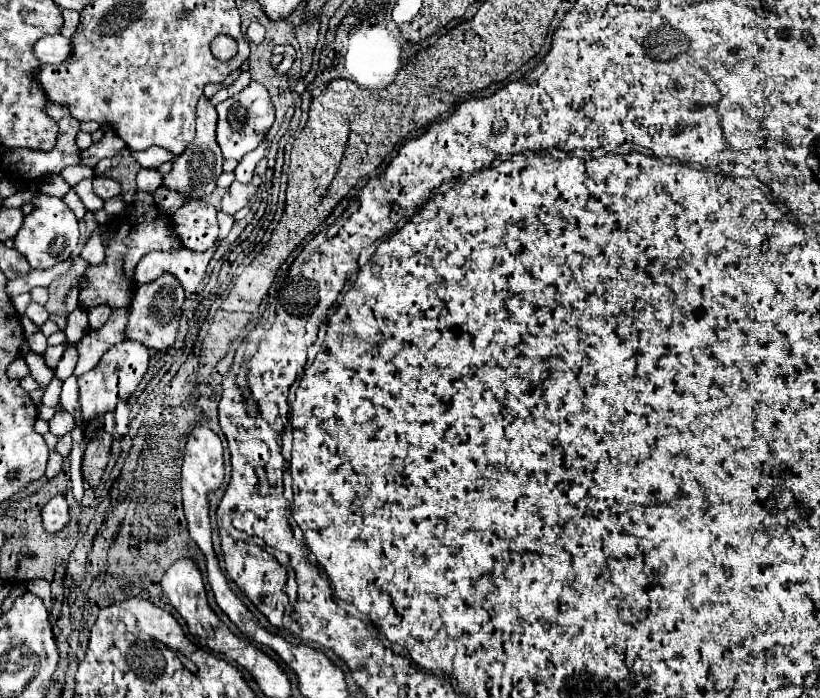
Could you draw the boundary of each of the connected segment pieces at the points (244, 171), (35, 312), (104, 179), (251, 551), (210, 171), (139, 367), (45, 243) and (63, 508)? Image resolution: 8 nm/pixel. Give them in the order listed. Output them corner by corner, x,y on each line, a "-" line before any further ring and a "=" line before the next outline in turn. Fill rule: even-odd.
264,140
254,152
250,152
250,154
246,154
240,162
238,162
238,168
234,170
234,174
236,174
236,180
240,180
240,182
250,182
252,180
252,174
254,174
254,168
256,168
256,164
262,160
262,156
264,156
264,152
266,152
266,148
268,148
268,142
=
30,302
30,304
28,304
28,308
26,308
26,316
28,316
34,324
38,324
38,326
42,326
42,324
48,320
48,312
46,312
46,308
40,306
40,304
36,304
36,302
=
94,176
92,184
94,184
94,194
100,196
102,200
120,194
120,186
118,186
118,182
114,182
114,180
108,178
108,176
=
223,527
219,535
226,572
230,574
230,578
252,600
252,604
270,620
272,626
282,628
282,616
284,616
284,610
288,606
288,594
284,590
286,588
286,580
288,580
288,572
285,565
280,564
272,554
268,554
264,548
260,548
254,542
234,540
=
202,96
198,101
198,114
196,114
196,138
190,142
190,146
174,158
174,164
172,164
172,170
164,176
164,182
162,186
168,188
168,190
174,190
190,200
202,200
204,196
212,194
212,190
216,188
216,180
218,176
222,174
222,152
220,152
220,146
216,142
216,120
218,120
218,114
216,114
216,108
212,106
209,99
=
124,340
118,342
114,346
110,346
100,362
86,374
82,374
78,378
78,386
80,386
80,406
82,406
82,418
84,424
88,424
88,420
92,420
98,414
104,414
108,410
114,410
118,400
122,398
130,398
136,390
136,386
140,384
146,368
148,368
148,348
142,342
136,340
=
36,190
34,198
32,198
32,206
34,206
34,210
24,218
22,228
18,230
18,234
14,238
14,242
16,242
14,248
24,254
30,268
46,270
46,268
52,268
56,262
66,260
74,252
74,248
78,244
78,220
74,216
74,212
60,198
48,196
40,190
=
56,494
54,498
50,498
46,502
46,506
42,508
42,522
44,522
44,528
48,532
58,532
66,526
66,522
70,520
68,516
68,504
66,504
66,498
62,494

